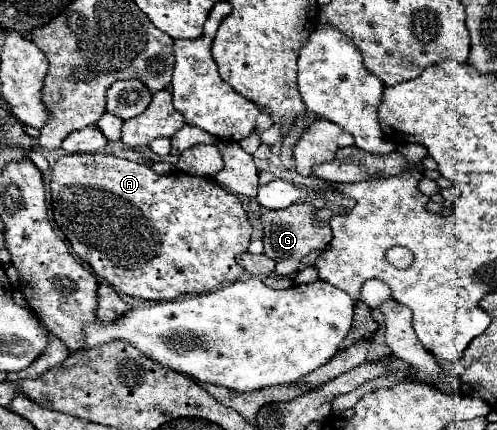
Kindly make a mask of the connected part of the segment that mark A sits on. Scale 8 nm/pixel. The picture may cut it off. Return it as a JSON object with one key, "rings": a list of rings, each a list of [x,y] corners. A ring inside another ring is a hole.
{"rings":[[[73,153],[73,155],[63,155],[59,157],[59,161],[53,167],[53,177],[51,177],[51,197],[53,197],[53,215],[57,225],[61,227],[61,231],[65,233],[65,237],[69,239],[73,251],[91,265],[91,269],[105,279],[109,285],[113,285],[117,291],[125,293],[125,295],[133,295],[139,299],[147,299],[147,301],[167,301],[167,299],[177,299],[181,295],[187,293],[207,293],[207,291],[215,291],[227,283],[239,281],[245,277],[245,271],[237,265],[235,257],[247,251],[251,233],[253,233],[253,225],[249,223],[249,215],[243,209],[241,201],[237,195],[233,195],[231,191],[223,189],[215,179],[207,179],[207,177],[193,177],[187,173],[179,173],[173,171],[169,175],[157,175],[151,171],[151,167],[143,165],[143,163],[133,163],[127,159],[119,159],[113,155],[91,155],[91,153]]]}

